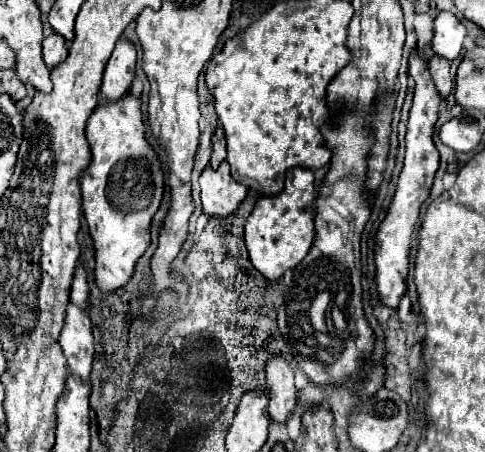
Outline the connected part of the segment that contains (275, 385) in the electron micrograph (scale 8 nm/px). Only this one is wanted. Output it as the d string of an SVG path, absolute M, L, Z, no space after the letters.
M273 356L265 366L269 390L269 416L275 422L285 422L297 402L297 388L293 382L295 370L283 356Z

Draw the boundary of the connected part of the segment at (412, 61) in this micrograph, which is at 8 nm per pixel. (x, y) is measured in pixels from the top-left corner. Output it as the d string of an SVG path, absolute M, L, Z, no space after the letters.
M413 48L409 54L409 74L415 80L415 96L413 96L413 106L407 122L407 152L405 152L405 166L399 174L399 186L395 192L395 198L389 206L387 218L383 220L377 236L375 236L375 268L377 268L377 290L381 296L381 302L397 308L401 298L407 292L407 274L409 274L409 252L411 252L411 236L415 232L415 224L419 220L419 208L427 200L435 172L439 168L439 152L433 144L433 132L435 132L435 122L439 118L439 108L441 108L441 94L437 92L431 74L429 74L429 60Z

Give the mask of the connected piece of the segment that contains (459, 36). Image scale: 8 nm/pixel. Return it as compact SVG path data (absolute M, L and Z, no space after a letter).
M441 12L435 18L435 36L431 40L433 52L447 60L455 60L461 54L465 36L465 24L453 12Z

